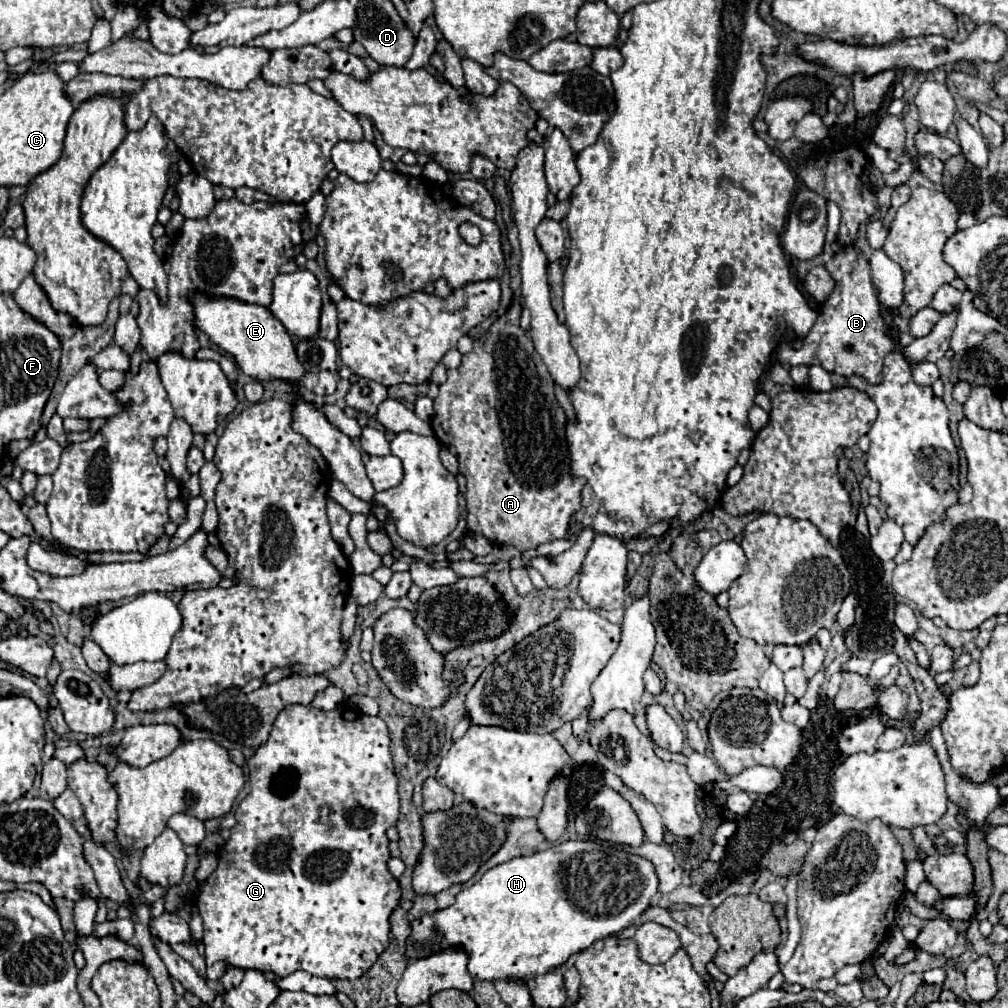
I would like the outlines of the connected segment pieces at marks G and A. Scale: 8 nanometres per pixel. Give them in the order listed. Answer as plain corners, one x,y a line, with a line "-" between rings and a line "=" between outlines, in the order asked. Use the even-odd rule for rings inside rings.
292,704
286,706
270,732
270,738
266,744
256,748
254,756
248,760
250,768
250,794
238,804
234,818
236,824
230,830
230,840
222,846
218,854
218,866
216,870
200,884
198,888
198,910
204,920
204,946
206,946
206,964
212,966
214,962
222,960
226,964
232,964
236,968
254,968
260,972
274,972
276,976
288,976
296,970
304,970
312,976
322,978
360,978
370,964
388,948
390,942
390,912
398,906
400,892
394,876
388,872
388,838
386,830
396,824
398,820
398,778
394,774
394,764
390,756
390,736
388,728
382,718
378,716
366,716
356,710
340,708
332,712
322,712
312,706
-
320,806
328,806
330,810
330,826
332,828
320,828
=
514,302
508,312
474,342
472,352
462,356
462,364
448,370
448,380
440,386
440,394
434,400
434,416
438,422
434,436
458,458
460,472
468,480
468,530
486,536
492,544
510,544
518,550
528,550
550,540
580,534
580,526
572,522
572,516
580,508
580,490
586,480
574,480
570,476
564,432
566,416
556,402
554,380
540,364
540,356
526,336
526,330
518,324
520,310
522,306

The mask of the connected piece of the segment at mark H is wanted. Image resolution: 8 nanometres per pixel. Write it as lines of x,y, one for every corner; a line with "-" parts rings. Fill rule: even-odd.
568,840
544,852
518,856
490,868
476,884
462,888
452,906
412,920
404,956
418,960
446,948
462,948
468,954
468,972
474,980
532,980
562,966
572,954
586,950
596,940
634,924
656,892
658,878
648,860
618,850
614,844

